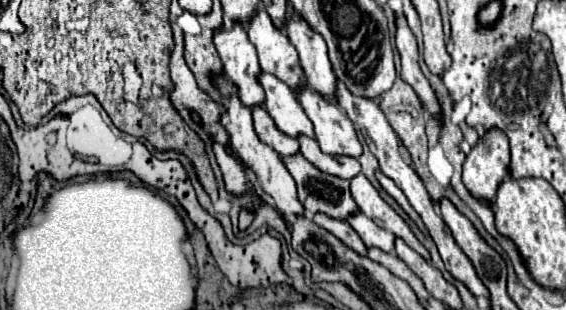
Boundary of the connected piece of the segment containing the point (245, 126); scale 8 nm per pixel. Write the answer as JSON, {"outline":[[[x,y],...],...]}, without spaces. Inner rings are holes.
{"outline":[[[217,76],[215,78],[221,94],[227,98],[229,106],[225,106],[225,114],[221,118],[221,124],[225,126],[225,130],[229,132],[231,136],[231,150],[241,158],[241,162],[247,166],[247,170],[253,174],[253,182],[273,198],[275,202],[275,208],[285,216],[285,218],[295,218],[295,216],[303,216],[303,204],[299,202],[297,198],[297,188],[295,188],[295,180],[293,176],[287,172],[283,160],[279,158],[279,154],[269,148],[267,144],[263,144],[255,130],[253,130],[253,118],[251,118],[251,112],[249,108],[245,108],[241,102],[239,102],[239,96],[237,96],[237,88],[225,78],[225,76]]]}

